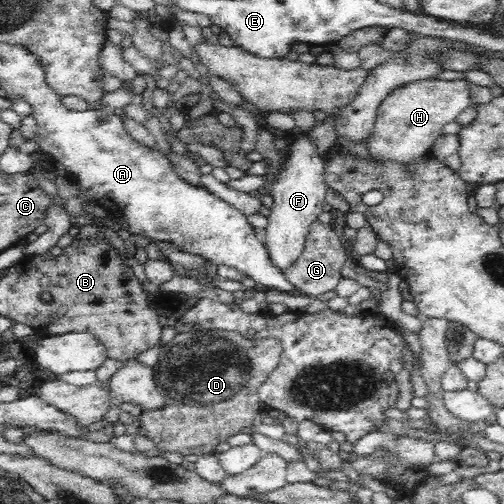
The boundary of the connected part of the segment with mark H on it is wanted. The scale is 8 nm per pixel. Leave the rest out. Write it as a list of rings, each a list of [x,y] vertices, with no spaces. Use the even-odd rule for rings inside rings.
[[[437,78],[414,81],[388,93],[377,109],[374,130],[364,144],[370,155],[385,161],[416,161],[431,153],[434,142],[442,135],[446,124],[456,118],[471,104],[470,83],[466,79],[453,81]]]

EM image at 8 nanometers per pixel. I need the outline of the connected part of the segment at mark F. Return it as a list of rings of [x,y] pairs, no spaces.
[[[306,134],[292,138],[292,146],[288,150],[288,164],[279,172],[276,181],[270,184],[271,196],[274,198],[263,240],[268,248],[268,257],[272,265],[285,273],[303,254],[308,230],[317,220],[325,203],[328,188],[325,185],[324,158],[319,154],[315,138]]]

